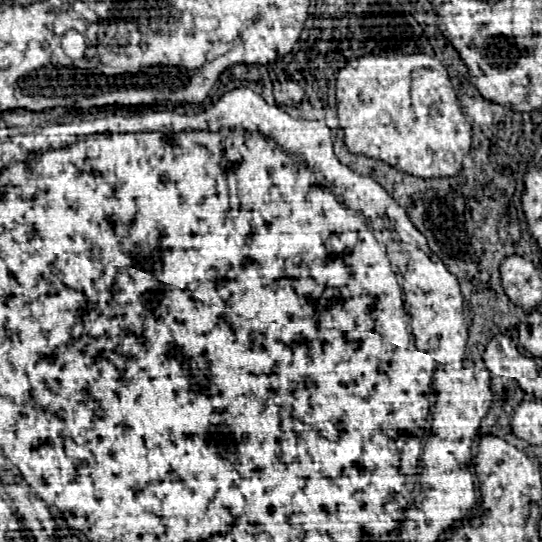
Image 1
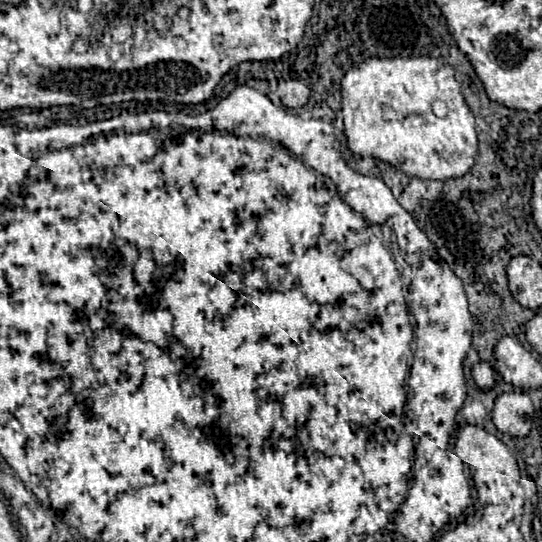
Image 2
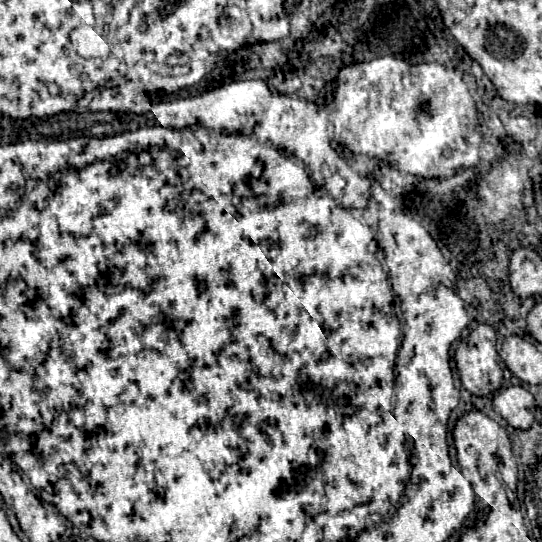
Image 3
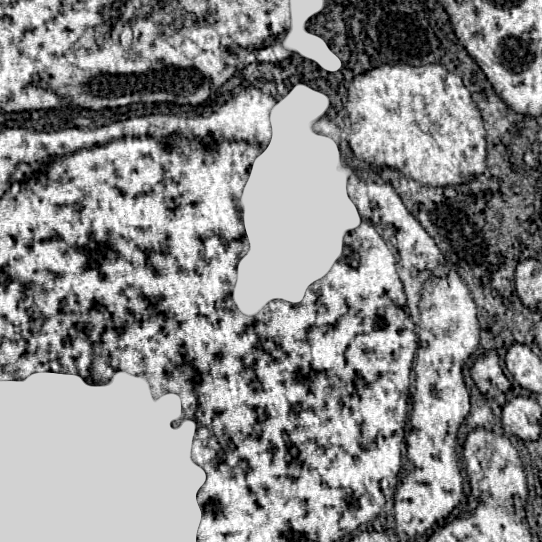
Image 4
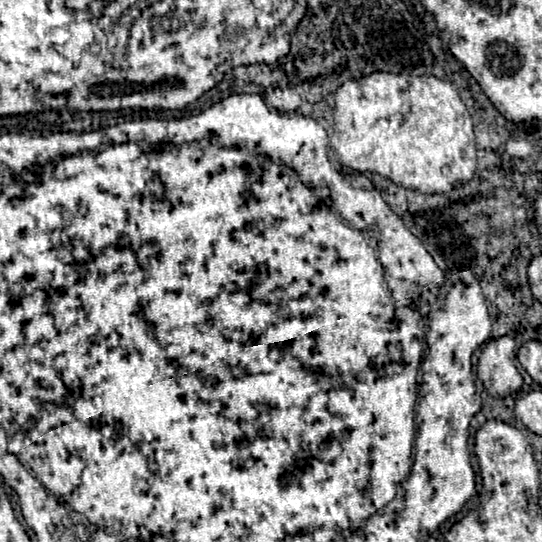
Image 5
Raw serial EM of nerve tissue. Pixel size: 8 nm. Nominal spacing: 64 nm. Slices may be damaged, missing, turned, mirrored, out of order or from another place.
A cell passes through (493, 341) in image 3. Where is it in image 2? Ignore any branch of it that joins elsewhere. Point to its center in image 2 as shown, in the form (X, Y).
(482, 373)

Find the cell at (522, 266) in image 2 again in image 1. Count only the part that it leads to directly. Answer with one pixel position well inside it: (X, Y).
(523, 284)

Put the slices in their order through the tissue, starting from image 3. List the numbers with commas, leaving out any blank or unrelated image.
3, 5, 4, 2, 1

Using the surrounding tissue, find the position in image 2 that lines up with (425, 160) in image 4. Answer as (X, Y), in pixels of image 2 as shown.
(417, 155)

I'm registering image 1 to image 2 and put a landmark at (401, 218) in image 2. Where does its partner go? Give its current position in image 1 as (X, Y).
(395, 218)

